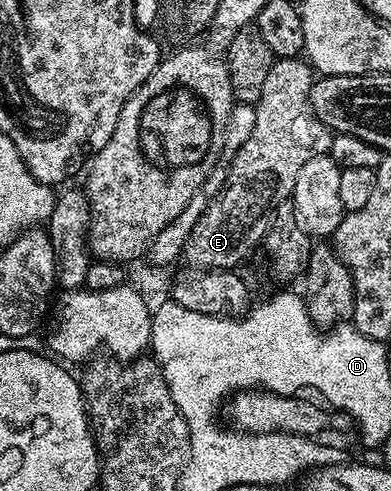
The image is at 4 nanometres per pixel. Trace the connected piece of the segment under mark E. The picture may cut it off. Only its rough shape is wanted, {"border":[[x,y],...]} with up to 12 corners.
{"border":[[274,61],[256,126],[184,251],[198,272],[238,268],[296,175],[330,153],[302,126],[315,71]]}

